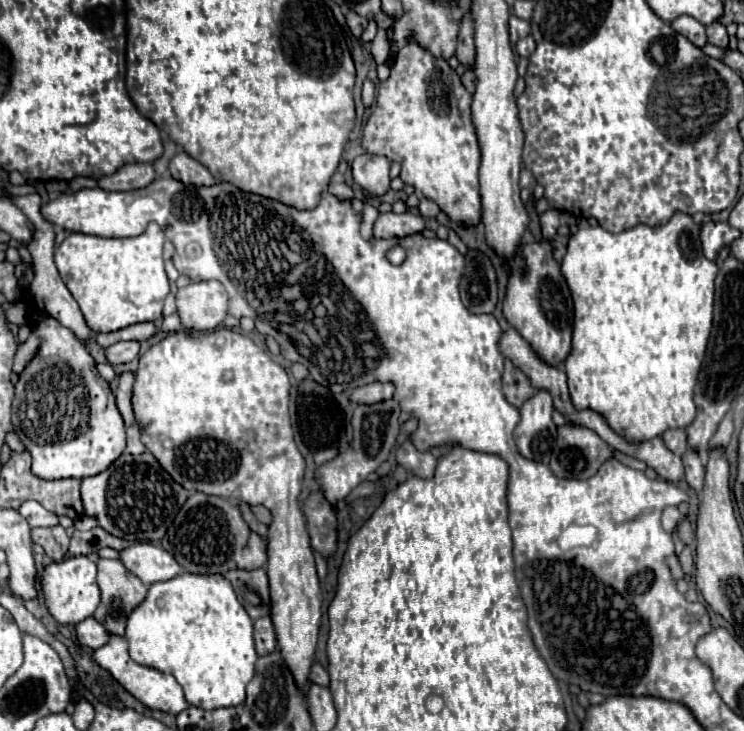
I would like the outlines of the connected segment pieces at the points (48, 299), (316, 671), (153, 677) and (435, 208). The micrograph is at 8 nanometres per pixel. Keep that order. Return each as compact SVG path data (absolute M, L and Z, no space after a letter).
M33 193L25 195L25 197L11 197L11 201L27 215L27 219L33 223L33 239L27 243L27 249L33 257L33 281L29 285L29 295L33 297L33 303L37 309L47 311L51 317L55 317L63 327L71 329L81 343L87 343L89 337L93 335L93 331L89 329L77 301L71 297L69 289L65 287L63 279L59 277L59 271L55 267L53 261L53 249L55 249L55 229L53 223L49 223L43 215L41 215L41 197L39 194Z
M317 661L311 665L309 681L311 681L311 683L317 683L317 685L323 685L323 687L329 685L329 675L327 675L327 671L325 671Z
M111 635L109 643L99 647L95 651L95 661L107 669L135 699L139 699L143 705L147 705L149 709L159 709L159 711L165 711L165 713L181 713L183 709L189 707L189 703L185 701L185 695L183 695L183 689L181 685L175 681L175 677L171 677L169 673L161 673L157 669L151 669L151 667L145 667L145 665L139 665L135 663L129 653L127 653L127 641L125 637L117 637L117 635Z
M421 197L421 203L419 203L419 213L423 215L423 217L437 217L439 215L439 205L435 203L435 201L429 201L429 199L425 199L425 197Z

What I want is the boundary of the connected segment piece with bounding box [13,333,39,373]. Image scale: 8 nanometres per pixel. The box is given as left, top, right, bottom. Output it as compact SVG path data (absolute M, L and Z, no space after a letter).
M29 335L29 339L25 343L17 343L17 353L15 353L15 363L13 363L13 371L21 373L23 367L33 359L33 355L37 353L39 347L39 337L37 335Z

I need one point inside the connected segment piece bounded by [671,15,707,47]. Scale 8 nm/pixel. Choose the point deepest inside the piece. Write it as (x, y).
(688, 27)

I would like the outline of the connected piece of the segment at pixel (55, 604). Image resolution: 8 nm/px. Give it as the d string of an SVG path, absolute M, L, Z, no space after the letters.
M69 557L59 563L51 563L43 571L43 593L45 603L51 611L51 615L59 623L71 623L77 625L79 621L91 617L99 605L99 587L95 581L97 565L89 557Z

